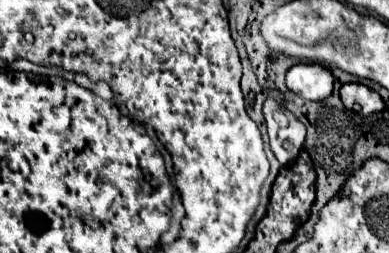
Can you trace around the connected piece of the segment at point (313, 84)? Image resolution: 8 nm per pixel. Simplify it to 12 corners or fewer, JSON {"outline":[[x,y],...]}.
{"outline":[[316,63],[294,65],[286,87],[306,101],[332,95],[332,73]]}

